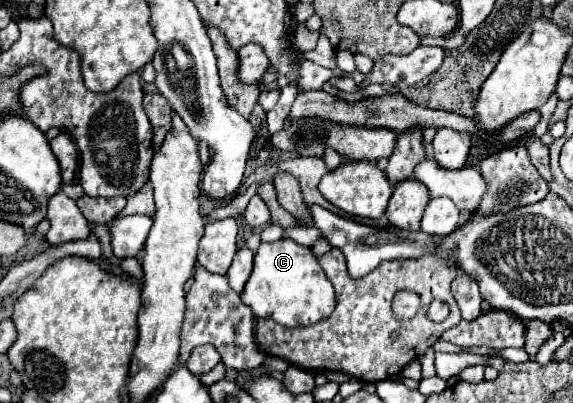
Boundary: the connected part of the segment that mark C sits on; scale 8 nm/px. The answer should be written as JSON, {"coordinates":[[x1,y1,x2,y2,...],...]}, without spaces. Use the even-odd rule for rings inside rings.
{"coordinates":[[279,239,261,243,253,273,241,293,245,305,251,307,255,317,273,319,285,327,305,327,327,319,335,309,335,291,317,257,309,247,297,245,293,239]]}

